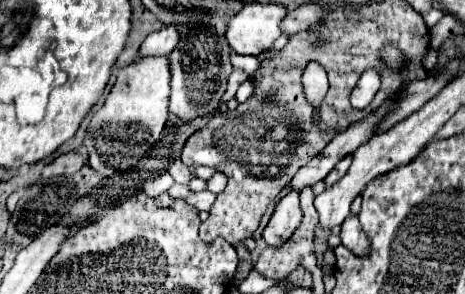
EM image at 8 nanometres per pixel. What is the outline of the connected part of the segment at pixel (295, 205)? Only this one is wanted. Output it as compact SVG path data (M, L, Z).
M289 191L275 207L267 227L263 229L263 239L269 247L283 245L301 223L301 205L297 191Z

